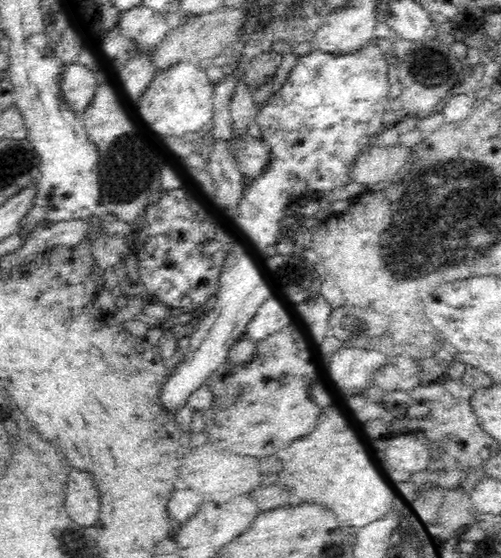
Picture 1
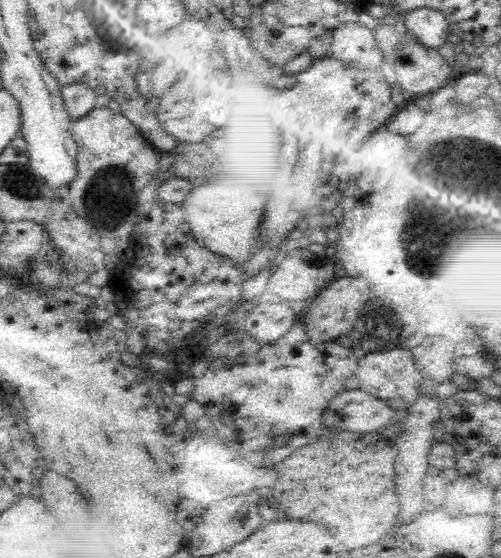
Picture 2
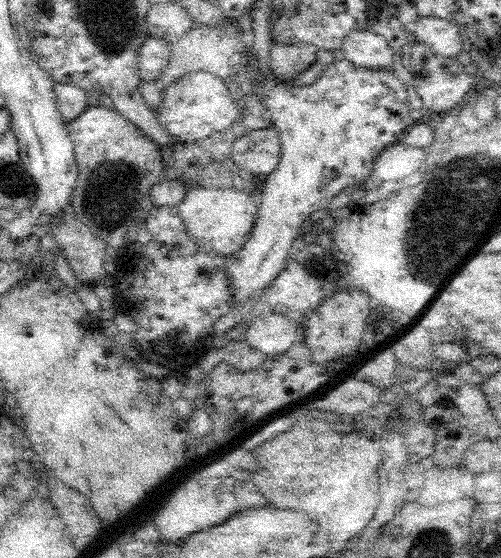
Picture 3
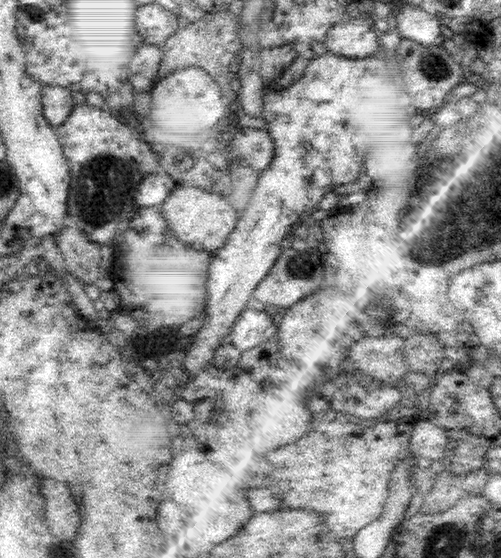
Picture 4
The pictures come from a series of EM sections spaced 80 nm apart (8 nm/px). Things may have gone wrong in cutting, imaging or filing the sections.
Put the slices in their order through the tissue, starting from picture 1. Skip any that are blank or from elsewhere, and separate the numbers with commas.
1, 4, 3, 2

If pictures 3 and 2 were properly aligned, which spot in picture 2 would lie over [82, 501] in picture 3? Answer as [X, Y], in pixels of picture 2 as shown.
[72, 487]

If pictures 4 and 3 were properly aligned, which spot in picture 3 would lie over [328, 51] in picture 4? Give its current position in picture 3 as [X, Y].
[342, 54]

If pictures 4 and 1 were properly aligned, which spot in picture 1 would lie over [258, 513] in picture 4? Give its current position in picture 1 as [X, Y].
[268, 510]

